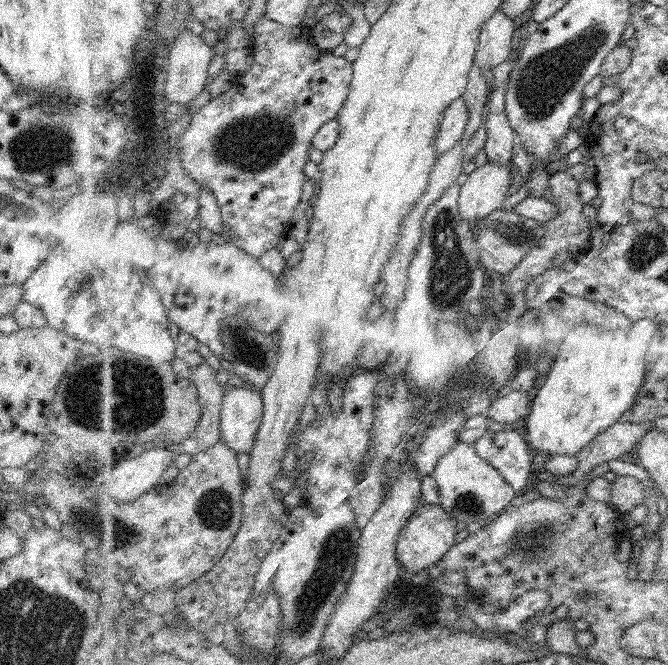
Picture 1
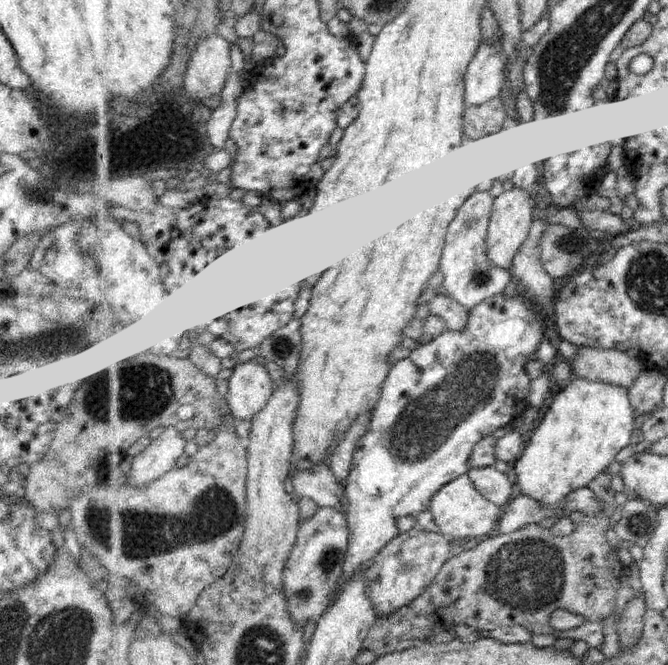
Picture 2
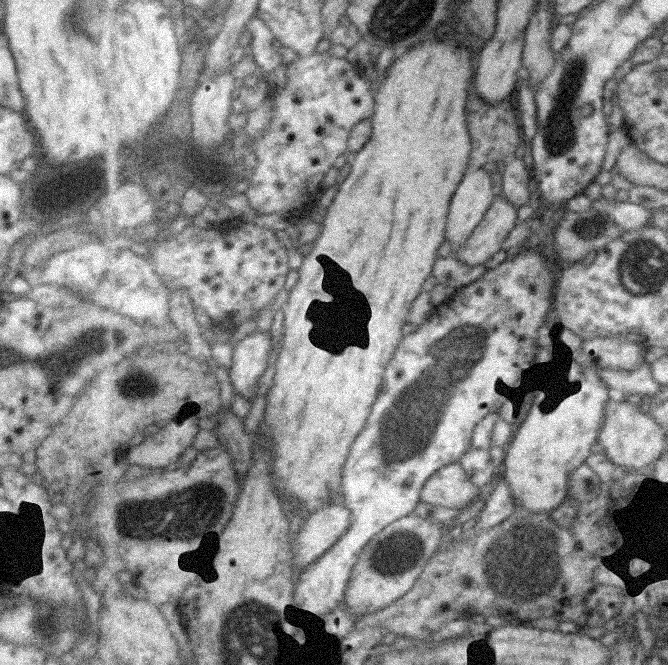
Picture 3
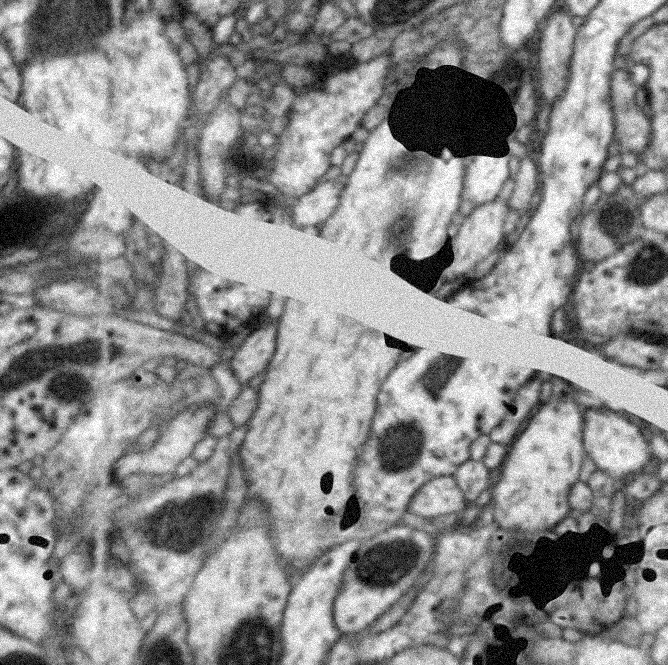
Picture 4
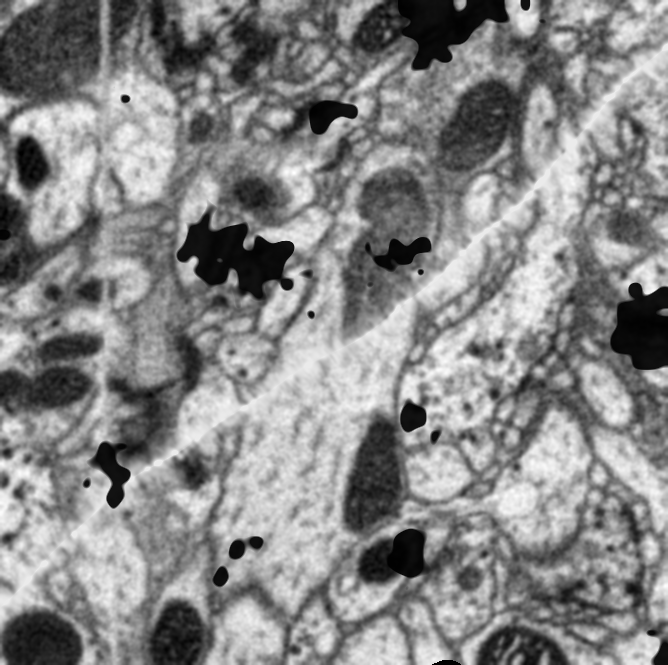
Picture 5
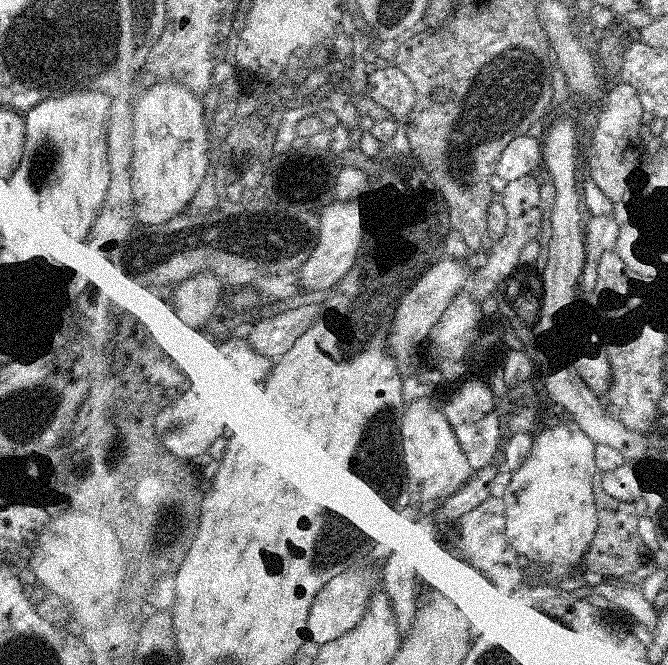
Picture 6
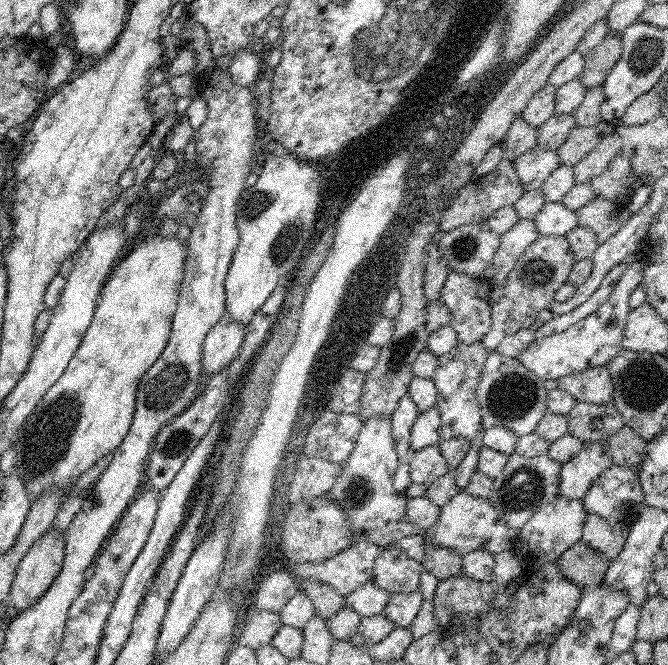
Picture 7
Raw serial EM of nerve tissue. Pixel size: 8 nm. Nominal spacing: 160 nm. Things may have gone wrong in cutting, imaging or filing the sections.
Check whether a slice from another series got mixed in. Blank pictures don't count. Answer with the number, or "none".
7

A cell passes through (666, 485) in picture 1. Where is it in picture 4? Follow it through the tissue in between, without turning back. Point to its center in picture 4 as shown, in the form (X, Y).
(621, 448)

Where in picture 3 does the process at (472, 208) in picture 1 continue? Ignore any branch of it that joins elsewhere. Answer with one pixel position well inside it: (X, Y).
(489, 240)

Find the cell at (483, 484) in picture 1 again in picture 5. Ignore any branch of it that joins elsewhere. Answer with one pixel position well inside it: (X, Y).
(440, 473)

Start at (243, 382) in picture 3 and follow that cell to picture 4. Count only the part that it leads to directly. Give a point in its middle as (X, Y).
(255, 355)

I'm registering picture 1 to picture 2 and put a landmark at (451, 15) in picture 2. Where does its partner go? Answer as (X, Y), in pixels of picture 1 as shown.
(440, 46)

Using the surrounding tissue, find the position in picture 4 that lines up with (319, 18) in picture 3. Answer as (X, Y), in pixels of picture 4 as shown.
(324, 6)

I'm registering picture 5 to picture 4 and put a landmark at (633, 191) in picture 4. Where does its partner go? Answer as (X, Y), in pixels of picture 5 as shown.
(631, 203)

